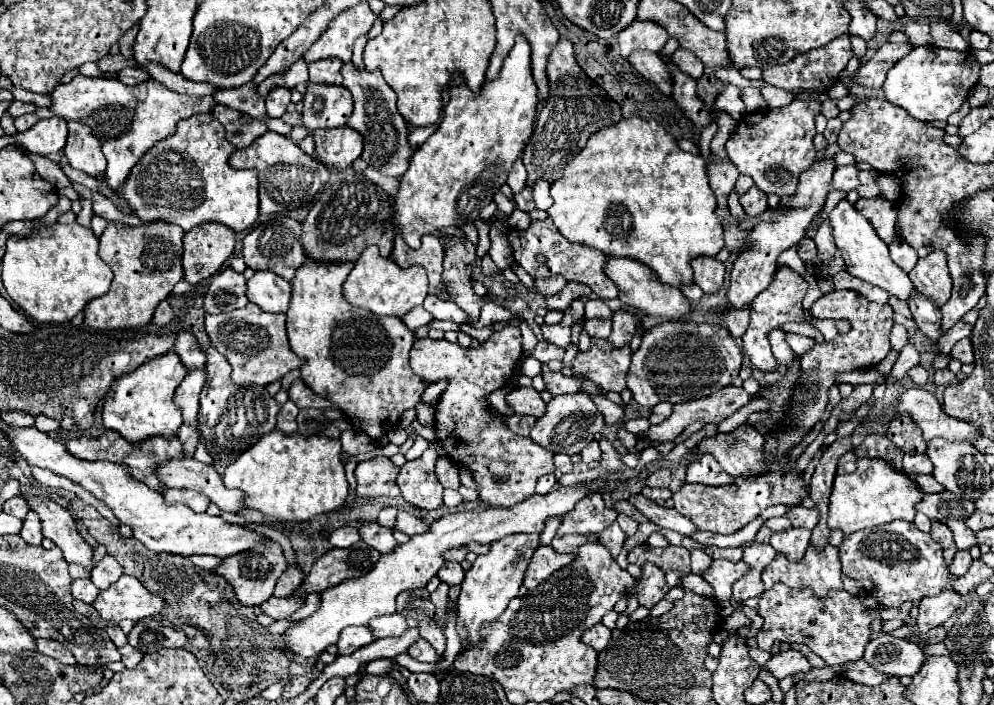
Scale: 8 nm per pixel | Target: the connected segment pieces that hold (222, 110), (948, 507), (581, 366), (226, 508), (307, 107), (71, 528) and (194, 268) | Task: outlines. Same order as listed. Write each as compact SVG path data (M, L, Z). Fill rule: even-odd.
M216 106L212 114L220 120L220 124L226 128L226 138L232 142L236 148L246 148L250 146L258 136L268 132L268 126L264 120L252 118L244 112L232 110L228 106Z
M950 492L928 494L916 506L918 512L924 512L932 520L946 524L952 530L952 536L954 536L958 550L972 548L976 544L974 532L970 532L966 528L966 518L970 518L975 509L974 502L970 502L966 498L958 498L956 494L950 494Z
M592 338L588 352L578 352L572 360L572 374L586 376L608 392L622 392L626 388L630 358L630 346L616 348L608 340Z
M186 458L184 462L166 462L158 474L162 474L162 482L166 482L168 488L190 488L206 494L222 512L236 514L246 508L242 490L226 488L214 466L206 466L194 458Z
M308 82L302 102L302 122L310 132L318 128L344 126L352 114L352 94L336 84Z
M30 494L22 496L26 498L30 510L38 512L42 522L42 534L50 538L64 552L64 558L68 562L76 562L92 570L92 548L78 534L76 524L68 514L68 510L64 510L60 504L56 504L50 498L30 496Z
M206 222L184 234L184 280L198 284L220 270L234 250L234 230L226 224Z

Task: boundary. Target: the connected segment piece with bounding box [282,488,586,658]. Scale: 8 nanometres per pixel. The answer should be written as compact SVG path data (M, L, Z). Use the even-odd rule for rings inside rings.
M568 488L568 490L556 490L550 494L534 494L526 498L526 502L520 502L512 508L480 508L480 510L464 510L464 512L448 512L446 518L440 518L430 524L430 530L424 534L416 534L406 544L398 544L392 554L382 556L378 560L378 566L364 574L362 578L344 582L342 586L334 586L328 592L322 592L322 606L316 614L312 614L306 620L300 620L290 630L286 630L282 636L288 644L288 648L304 658L322 654L330 644L338 640L338 634L346 626L364 626L376 616L394 614L394 600L402 590L410 588L424 588L430 578L442 568L442 554L448 548L460 548L468 542L480 542L480 544L492 544L498 538L504 538L508 534L516 532L542 532L546 518L550 516L562 516L568 510L576 506L576 502L586 496L582 488Z

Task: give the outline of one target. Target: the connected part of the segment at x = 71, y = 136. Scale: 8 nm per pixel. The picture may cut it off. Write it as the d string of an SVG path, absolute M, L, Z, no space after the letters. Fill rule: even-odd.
M68 120L68 144L64 148L64 154L72 168L82 170L88 176L98 176L106 172L102 142L94 136L90 126L82 122Z

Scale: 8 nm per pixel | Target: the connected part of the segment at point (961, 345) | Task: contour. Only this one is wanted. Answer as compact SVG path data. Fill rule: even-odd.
M964 338L964 340L960 340L960 342L954 344L952 358L958 358L962 364L972 364L974 362L974 352L972 352L970 338Z

